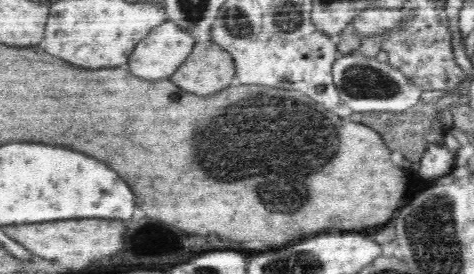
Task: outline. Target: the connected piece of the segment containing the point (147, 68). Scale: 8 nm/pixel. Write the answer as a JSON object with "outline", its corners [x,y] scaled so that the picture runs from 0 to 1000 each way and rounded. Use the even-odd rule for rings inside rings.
{"outline":[[[348,77],[289,161],[272,212],[276,270],[306,292],[352,285],[390,226],[414,153],[416,139],[403,120],[361,77]]]}

